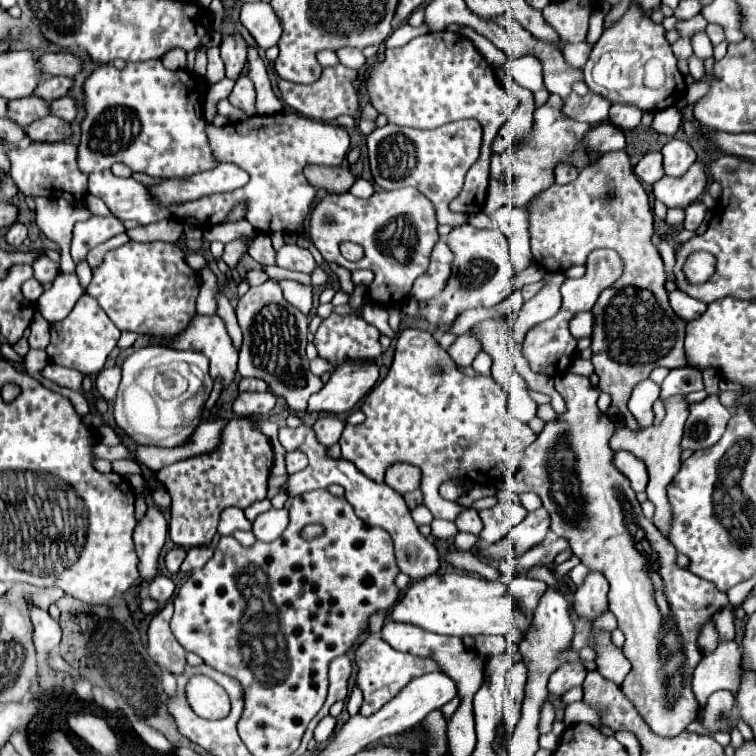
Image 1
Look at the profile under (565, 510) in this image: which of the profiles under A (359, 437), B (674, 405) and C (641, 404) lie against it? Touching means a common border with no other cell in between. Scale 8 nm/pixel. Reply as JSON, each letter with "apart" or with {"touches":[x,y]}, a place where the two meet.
{"A":{"touches":[531,443]},"B":{"touches":[658,529]},"C":"apart"}

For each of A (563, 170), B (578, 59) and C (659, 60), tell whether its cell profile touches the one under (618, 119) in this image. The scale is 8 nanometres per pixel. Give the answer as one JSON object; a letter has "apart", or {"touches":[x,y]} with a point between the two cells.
{"A":"apart","B":"apart","C":{"touches":[630,103]}}

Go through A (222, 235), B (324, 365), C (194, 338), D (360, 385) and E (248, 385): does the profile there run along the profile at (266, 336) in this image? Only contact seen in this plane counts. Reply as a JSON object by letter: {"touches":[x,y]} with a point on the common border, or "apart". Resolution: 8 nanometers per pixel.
{"A":"apart","B":{"touches":[312,371]},"C":{"touches":[237,360]},"D":{"touches":[311,395]},"E":{"touches":[258,379]}}

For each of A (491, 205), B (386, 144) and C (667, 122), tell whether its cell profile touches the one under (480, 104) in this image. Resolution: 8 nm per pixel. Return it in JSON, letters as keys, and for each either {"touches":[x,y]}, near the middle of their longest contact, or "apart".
{"A":{"touches":[488,182]},"B":{"touches":[468,168]},"C":"apart"}

